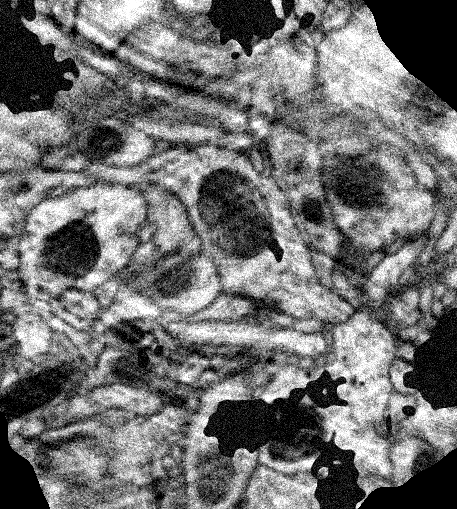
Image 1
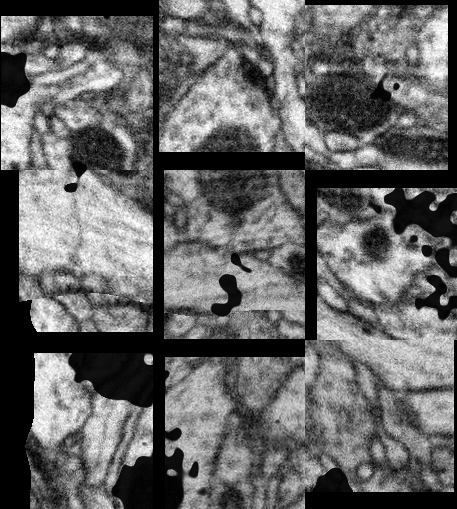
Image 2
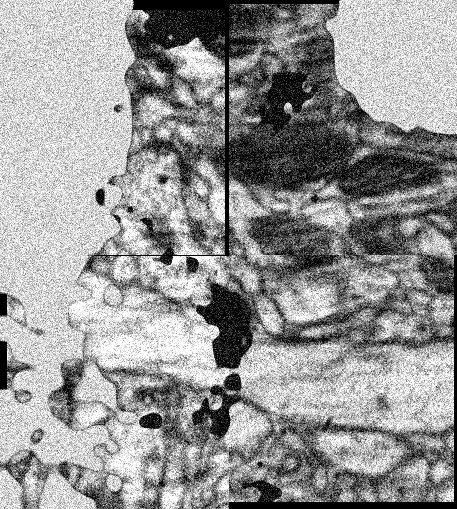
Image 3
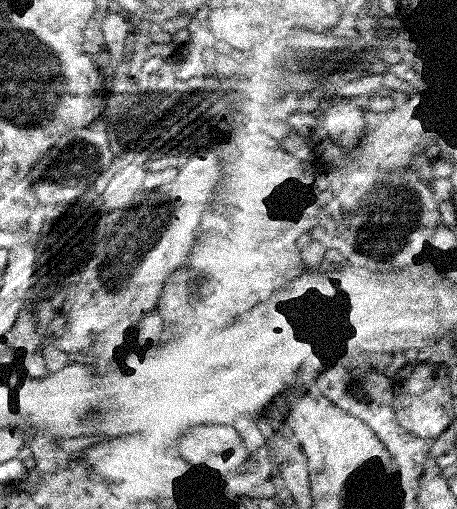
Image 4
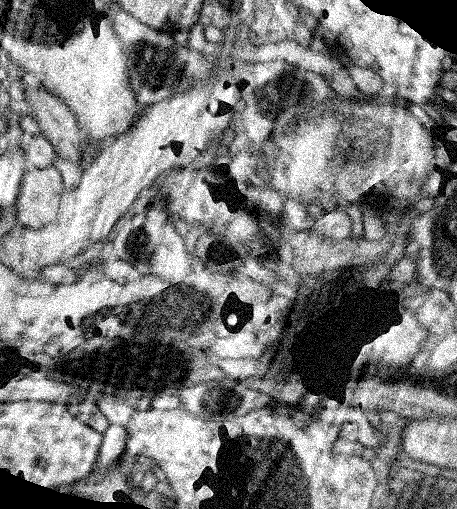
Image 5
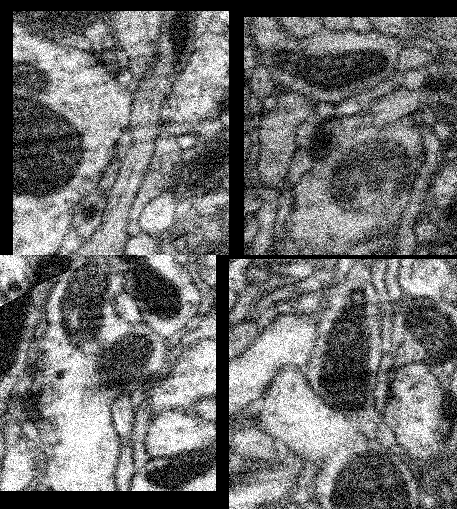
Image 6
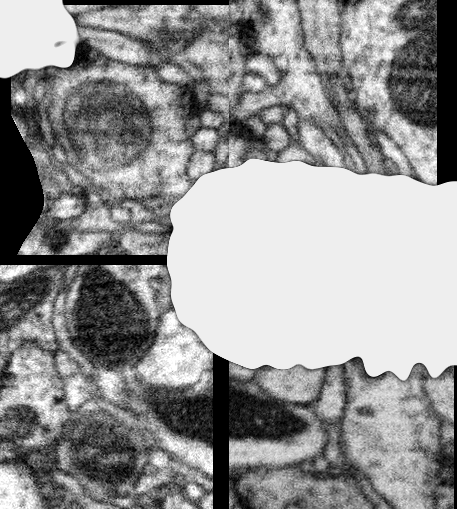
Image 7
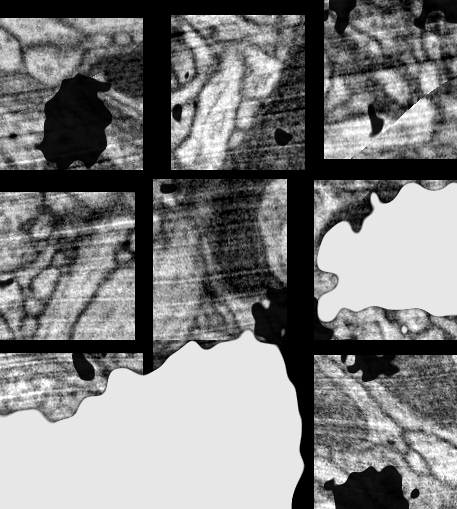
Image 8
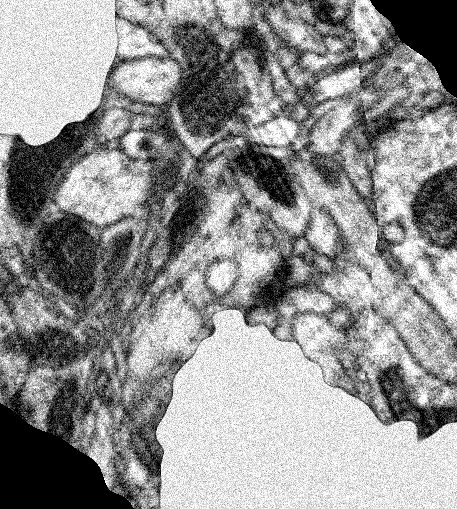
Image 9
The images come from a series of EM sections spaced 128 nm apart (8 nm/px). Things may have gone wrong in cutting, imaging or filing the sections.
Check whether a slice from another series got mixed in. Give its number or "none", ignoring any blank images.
8

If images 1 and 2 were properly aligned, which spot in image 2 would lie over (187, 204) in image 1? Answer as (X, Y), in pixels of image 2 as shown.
(282, 200)

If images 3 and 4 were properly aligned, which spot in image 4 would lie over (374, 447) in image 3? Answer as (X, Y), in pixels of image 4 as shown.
(87, 452)

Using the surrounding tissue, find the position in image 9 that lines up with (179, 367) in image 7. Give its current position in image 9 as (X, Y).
(70, 181)

